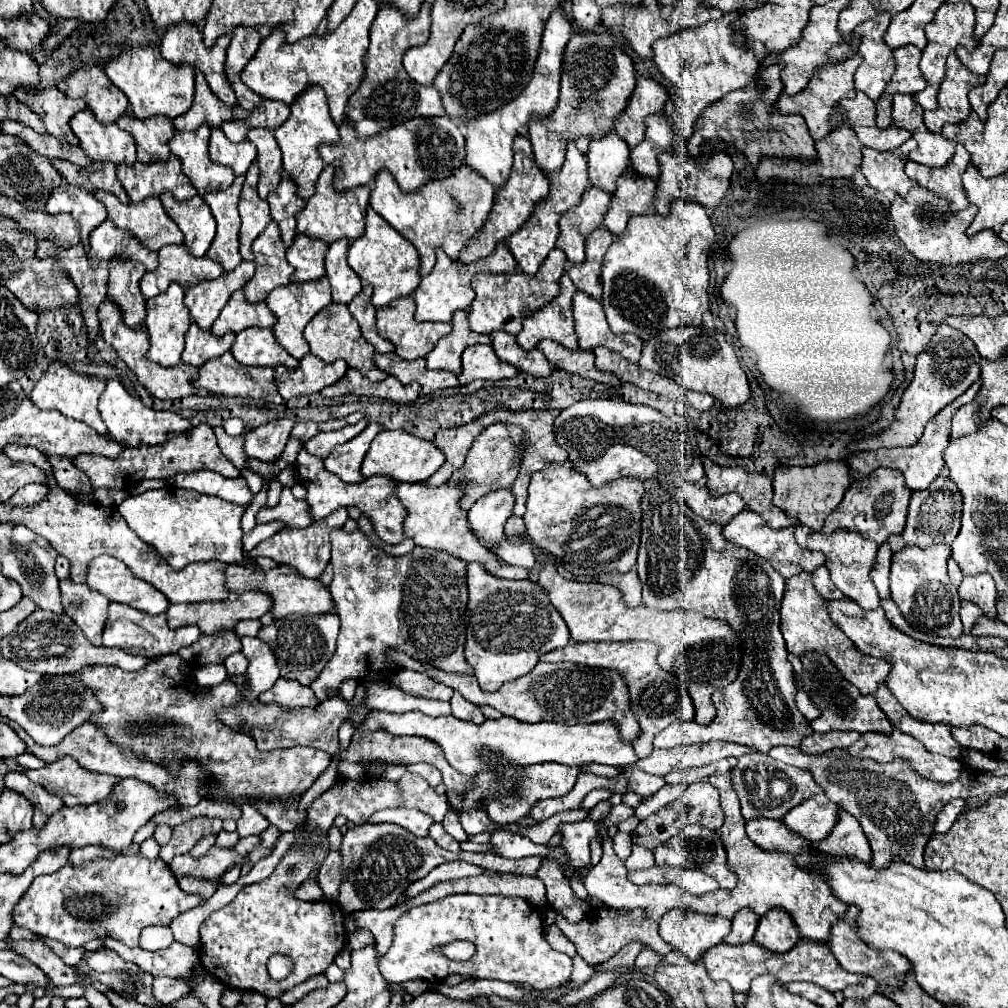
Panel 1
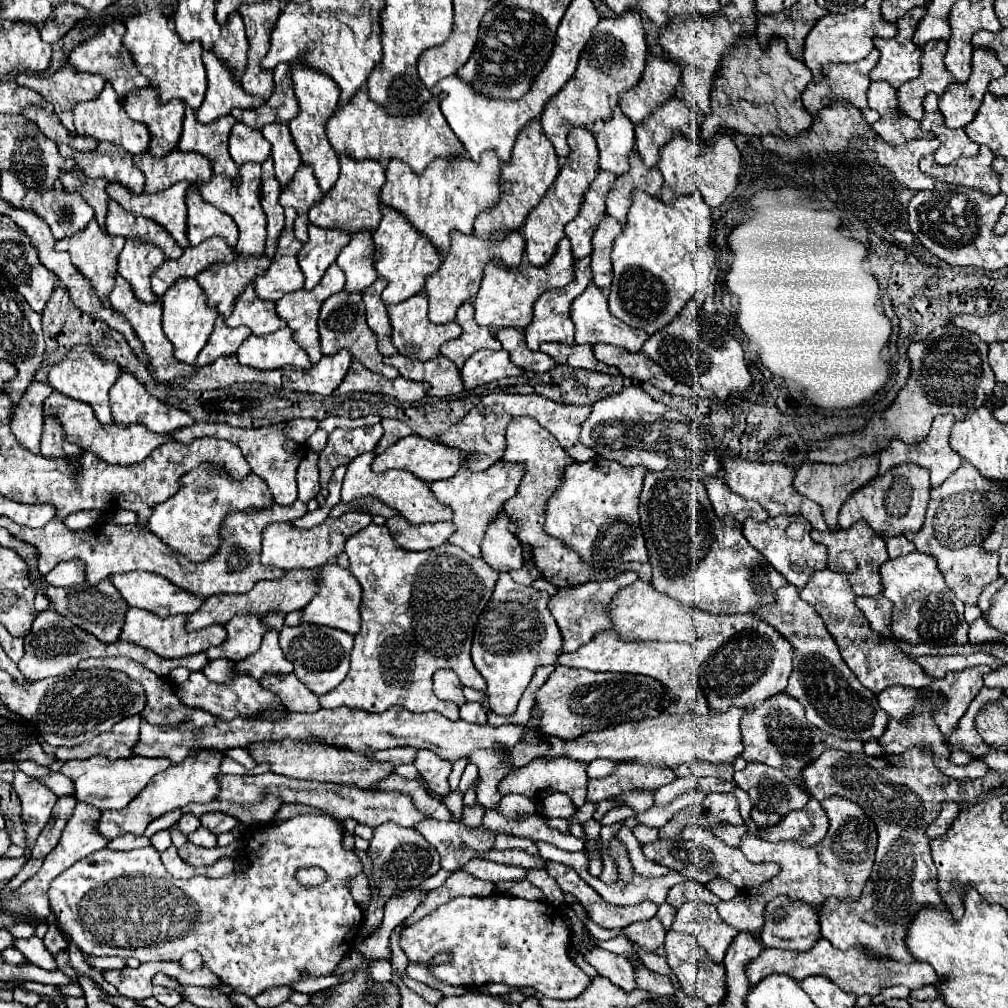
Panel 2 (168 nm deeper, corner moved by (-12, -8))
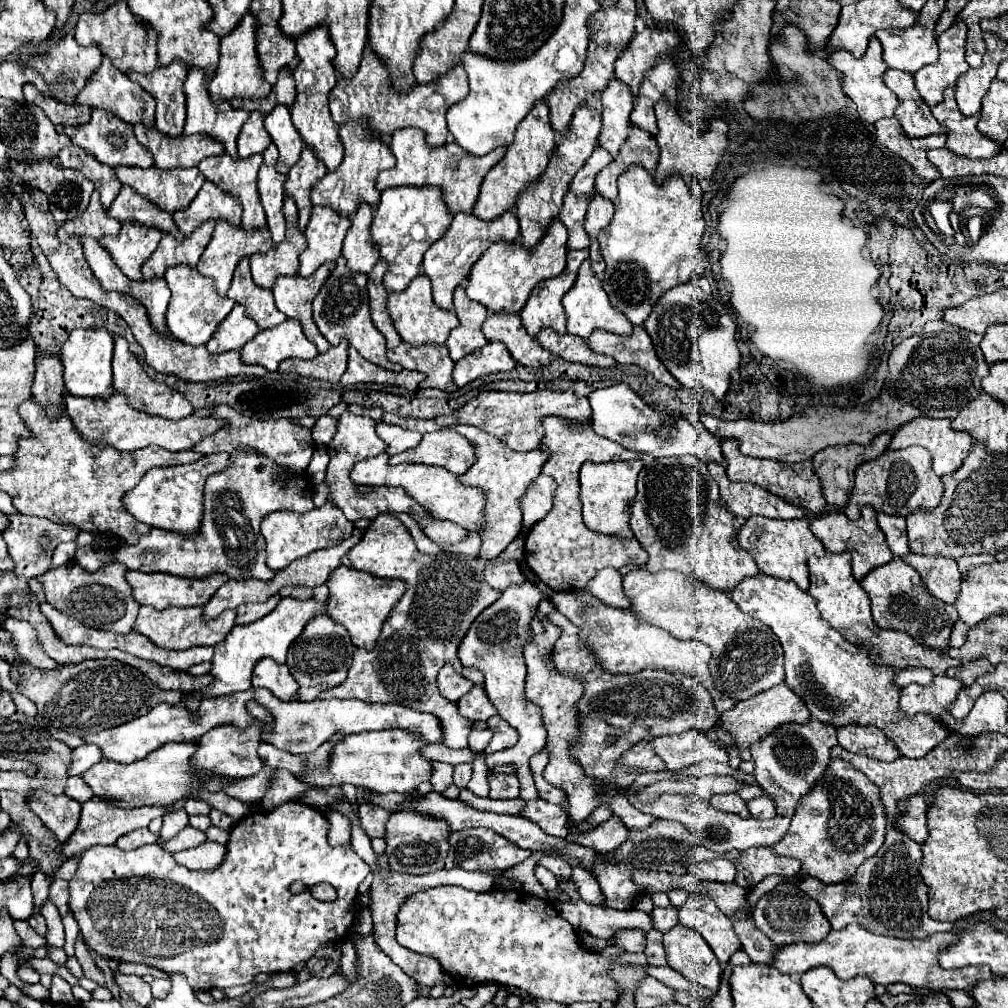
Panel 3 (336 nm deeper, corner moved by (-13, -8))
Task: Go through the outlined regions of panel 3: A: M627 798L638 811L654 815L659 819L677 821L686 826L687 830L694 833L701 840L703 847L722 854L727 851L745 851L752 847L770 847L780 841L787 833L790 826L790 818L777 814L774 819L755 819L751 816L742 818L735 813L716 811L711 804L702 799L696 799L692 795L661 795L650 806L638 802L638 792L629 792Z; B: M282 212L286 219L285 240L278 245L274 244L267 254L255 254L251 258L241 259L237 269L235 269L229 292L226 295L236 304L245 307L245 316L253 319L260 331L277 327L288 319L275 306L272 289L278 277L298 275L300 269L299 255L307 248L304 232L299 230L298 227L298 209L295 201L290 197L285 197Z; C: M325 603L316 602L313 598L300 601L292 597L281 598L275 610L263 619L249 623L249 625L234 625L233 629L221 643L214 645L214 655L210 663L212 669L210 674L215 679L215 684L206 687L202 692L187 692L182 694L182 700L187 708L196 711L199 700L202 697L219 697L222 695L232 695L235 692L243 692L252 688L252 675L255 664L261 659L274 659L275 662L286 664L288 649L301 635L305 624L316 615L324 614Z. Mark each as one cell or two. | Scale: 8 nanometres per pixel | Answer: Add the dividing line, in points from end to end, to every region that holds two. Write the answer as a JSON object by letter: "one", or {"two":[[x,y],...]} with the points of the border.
{"A":"one","B":{"two":[[249,258],[249,270],[252,280],[259,286],[271,290]]},"C":"one"}

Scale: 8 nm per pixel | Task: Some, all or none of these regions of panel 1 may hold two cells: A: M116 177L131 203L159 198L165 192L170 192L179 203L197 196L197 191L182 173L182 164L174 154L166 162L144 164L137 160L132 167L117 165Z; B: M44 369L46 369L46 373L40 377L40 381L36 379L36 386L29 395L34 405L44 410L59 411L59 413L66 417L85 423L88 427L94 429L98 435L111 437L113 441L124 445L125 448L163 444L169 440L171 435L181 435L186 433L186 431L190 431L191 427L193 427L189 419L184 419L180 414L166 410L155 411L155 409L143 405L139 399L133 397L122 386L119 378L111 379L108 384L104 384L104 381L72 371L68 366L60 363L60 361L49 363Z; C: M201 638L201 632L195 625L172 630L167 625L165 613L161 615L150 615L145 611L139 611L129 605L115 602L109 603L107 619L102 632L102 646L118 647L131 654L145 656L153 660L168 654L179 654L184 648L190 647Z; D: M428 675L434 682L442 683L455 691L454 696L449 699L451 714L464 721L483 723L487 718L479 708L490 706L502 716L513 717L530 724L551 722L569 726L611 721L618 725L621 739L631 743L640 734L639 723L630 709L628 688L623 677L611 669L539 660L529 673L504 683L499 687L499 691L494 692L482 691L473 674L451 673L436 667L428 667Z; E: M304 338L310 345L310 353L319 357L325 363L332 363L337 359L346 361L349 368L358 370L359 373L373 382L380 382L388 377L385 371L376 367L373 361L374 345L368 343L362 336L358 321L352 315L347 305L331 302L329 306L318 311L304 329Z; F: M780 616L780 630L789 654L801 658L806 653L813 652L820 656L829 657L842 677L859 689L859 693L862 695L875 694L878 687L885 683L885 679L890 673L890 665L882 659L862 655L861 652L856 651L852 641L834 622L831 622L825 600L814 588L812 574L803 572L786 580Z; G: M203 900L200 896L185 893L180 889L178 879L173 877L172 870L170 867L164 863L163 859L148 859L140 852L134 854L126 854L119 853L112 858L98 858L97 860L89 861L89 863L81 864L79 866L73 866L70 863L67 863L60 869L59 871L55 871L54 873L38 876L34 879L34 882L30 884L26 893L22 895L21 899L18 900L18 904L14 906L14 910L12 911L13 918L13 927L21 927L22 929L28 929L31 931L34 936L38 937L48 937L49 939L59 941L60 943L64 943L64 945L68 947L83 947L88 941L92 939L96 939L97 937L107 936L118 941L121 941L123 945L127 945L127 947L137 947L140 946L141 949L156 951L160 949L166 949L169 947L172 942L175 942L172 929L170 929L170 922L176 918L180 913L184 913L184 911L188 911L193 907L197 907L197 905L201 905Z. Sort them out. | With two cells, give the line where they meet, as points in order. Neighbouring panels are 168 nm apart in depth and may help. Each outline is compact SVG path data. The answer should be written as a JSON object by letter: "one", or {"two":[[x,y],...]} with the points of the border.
{"A":"one","B":{"two":[[106,384],[99,395],[97,409],[105,425],[107,435]]},"C":"one","D":{"two":[[455,692],[459,692],[478,708]]},"E":"one","F":"one","G":{"two":[[168,926],[165,924],[150,924],[140,933],[138,938],[139,945]]}}

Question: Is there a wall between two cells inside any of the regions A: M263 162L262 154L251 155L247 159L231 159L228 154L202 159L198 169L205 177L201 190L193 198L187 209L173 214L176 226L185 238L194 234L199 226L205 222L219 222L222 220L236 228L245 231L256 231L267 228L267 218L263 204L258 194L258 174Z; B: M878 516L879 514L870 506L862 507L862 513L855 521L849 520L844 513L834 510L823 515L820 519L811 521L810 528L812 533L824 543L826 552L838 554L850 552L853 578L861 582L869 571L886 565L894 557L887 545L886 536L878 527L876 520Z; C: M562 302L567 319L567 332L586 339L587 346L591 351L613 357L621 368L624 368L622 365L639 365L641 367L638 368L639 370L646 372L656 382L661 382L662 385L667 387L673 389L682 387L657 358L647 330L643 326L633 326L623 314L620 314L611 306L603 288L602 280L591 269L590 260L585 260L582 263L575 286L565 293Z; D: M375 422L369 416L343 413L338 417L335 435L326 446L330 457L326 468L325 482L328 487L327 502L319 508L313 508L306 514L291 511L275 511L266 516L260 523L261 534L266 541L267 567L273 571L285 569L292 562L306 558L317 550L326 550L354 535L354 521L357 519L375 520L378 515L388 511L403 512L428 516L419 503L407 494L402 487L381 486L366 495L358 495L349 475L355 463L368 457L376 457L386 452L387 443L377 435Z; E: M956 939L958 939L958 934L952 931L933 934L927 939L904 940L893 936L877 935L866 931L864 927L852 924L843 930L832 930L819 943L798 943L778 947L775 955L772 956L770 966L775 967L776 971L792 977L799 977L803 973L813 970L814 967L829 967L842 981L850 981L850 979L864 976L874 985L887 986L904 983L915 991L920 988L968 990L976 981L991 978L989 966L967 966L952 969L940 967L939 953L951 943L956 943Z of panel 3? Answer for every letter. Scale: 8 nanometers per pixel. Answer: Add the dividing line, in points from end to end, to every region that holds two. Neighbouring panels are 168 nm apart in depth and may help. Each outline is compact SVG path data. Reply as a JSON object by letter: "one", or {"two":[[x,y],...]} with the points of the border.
{"A":{"two":[[205,180],[210,180],[239,203],[242,227]]},"B":"one","C":{"two":[[634,326],[632,332],[627,337],[614,334],[608,330],[597,329],[586,339]]},"D":{"two":[[327,502],[334,504],[352,522]]},"E":"one"}

